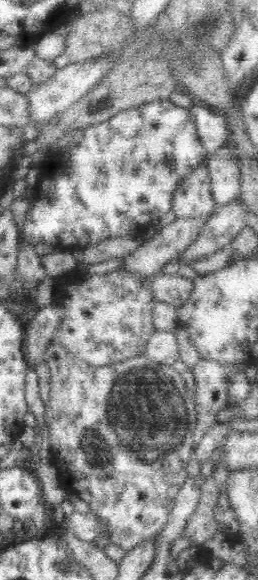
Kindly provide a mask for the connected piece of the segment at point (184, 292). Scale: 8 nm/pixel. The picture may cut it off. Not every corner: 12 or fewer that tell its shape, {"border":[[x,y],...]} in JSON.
{"border":[[179,274],[151,277],[155,299],[181,308],[194,280]]}

